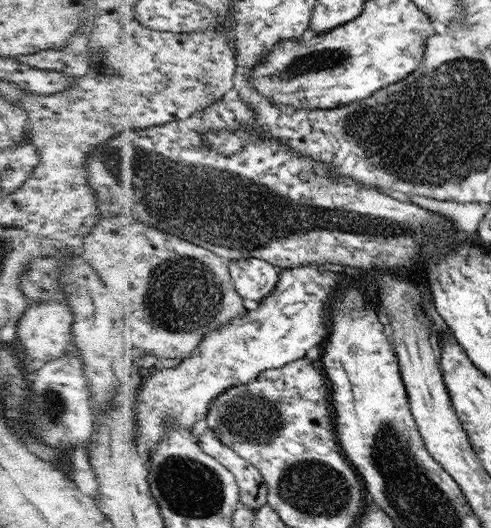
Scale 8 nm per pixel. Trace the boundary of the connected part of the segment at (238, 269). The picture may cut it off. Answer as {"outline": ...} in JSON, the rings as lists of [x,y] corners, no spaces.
{"outline":[[[256,258],[230,262],[232,280],[238,293],[244,297],[244,306],[248,310],[258,309],[259,302],[267,299],[278,286],[284,269]]]}

